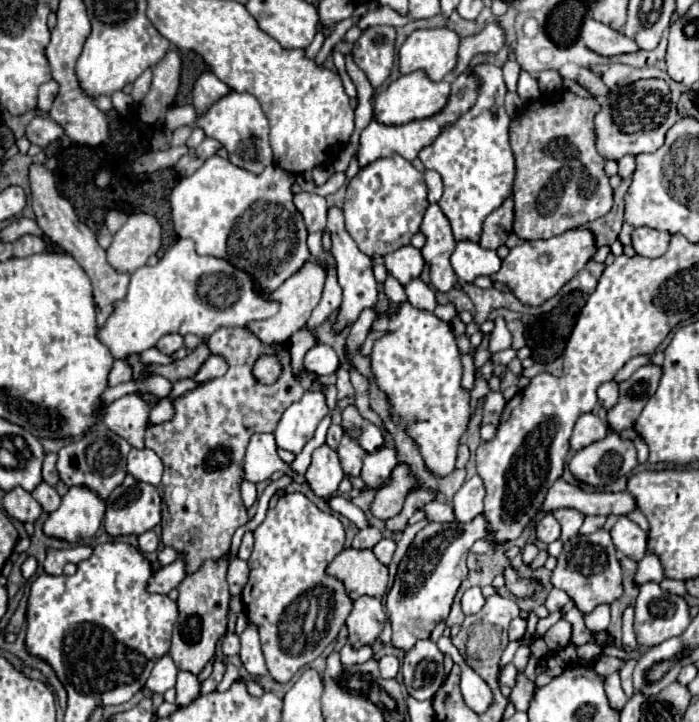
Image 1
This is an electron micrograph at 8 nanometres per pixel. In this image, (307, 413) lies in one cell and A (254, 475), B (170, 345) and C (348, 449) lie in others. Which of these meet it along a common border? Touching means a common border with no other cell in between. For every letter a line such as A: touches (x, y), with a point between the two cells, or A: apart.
A: touches (275, 441)
B: apart
C: apart

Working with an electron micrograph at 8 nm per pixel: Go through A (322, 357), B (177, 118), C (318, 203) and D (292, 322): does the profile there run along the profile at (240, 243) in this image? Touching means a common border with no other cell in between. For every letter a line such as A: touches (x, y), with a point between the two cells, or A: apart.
A: apart
B: touches (247, 169)
C: touches (300, 214)
D: touches (291, 275)

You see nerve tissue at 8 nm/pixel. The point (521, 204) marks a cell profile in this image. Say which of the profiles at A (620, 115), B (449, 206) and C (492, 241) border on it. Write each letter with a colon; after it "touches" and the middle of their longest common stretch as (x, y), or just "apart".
A: touches (596, 133)
B: touches (512, 154)
C: touches (513, 213)

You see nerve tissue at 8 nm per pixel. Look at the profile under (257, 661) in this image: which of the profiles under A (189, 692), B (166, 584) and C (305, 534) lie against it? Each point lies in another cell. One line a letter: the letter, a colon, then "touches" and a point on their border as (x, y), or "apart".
A: apart
B: apart
C: touches (260, 647)

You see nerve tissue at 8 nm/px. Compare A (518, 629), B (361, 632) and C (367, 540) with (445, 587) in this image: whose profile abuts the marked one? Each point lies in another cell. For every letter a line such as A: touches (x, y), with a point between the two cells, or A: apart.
A: apart
B: touches (386, 614)
C: apart

